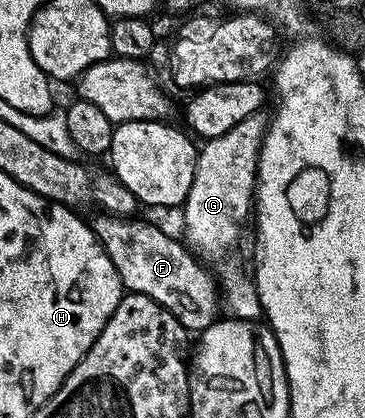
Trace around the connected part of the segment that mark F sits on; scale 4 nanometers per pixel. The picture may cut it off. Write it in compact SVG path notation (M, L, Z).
M98 213L95 216L95 219L89 220L90 228L94 230L94 236L100 241L104 253L108 253L112 265L116 267L122 286L127 292L152 297L152 301L168 309L168 313L172 313L172 317L176 317L176 321L180 321L180 325L184 325L188 333L201 333L216 322L220 315L218 312L218 307L220 311L219 280L215 276L213 279L202 268L204 266L197 256L180 239L178 241L170 237L156 224L145 223L144 220L138 219L139 217L123 217L109 213Z

